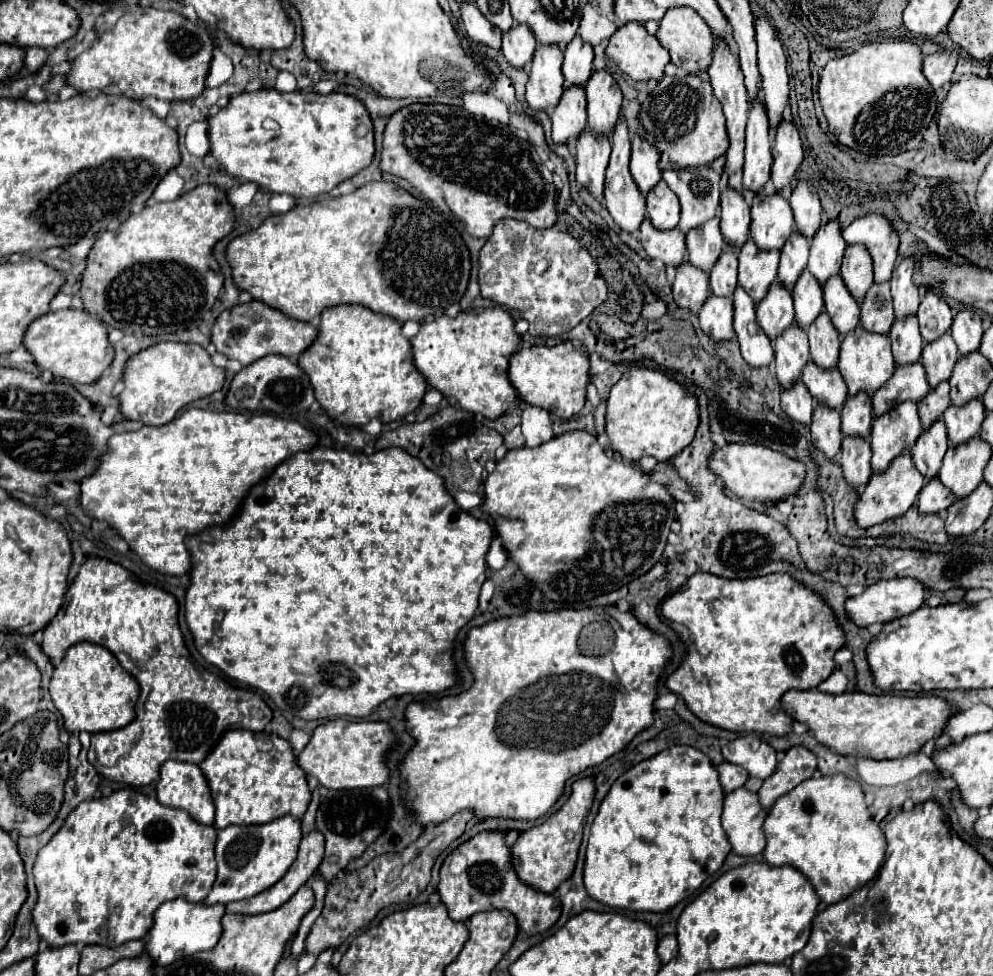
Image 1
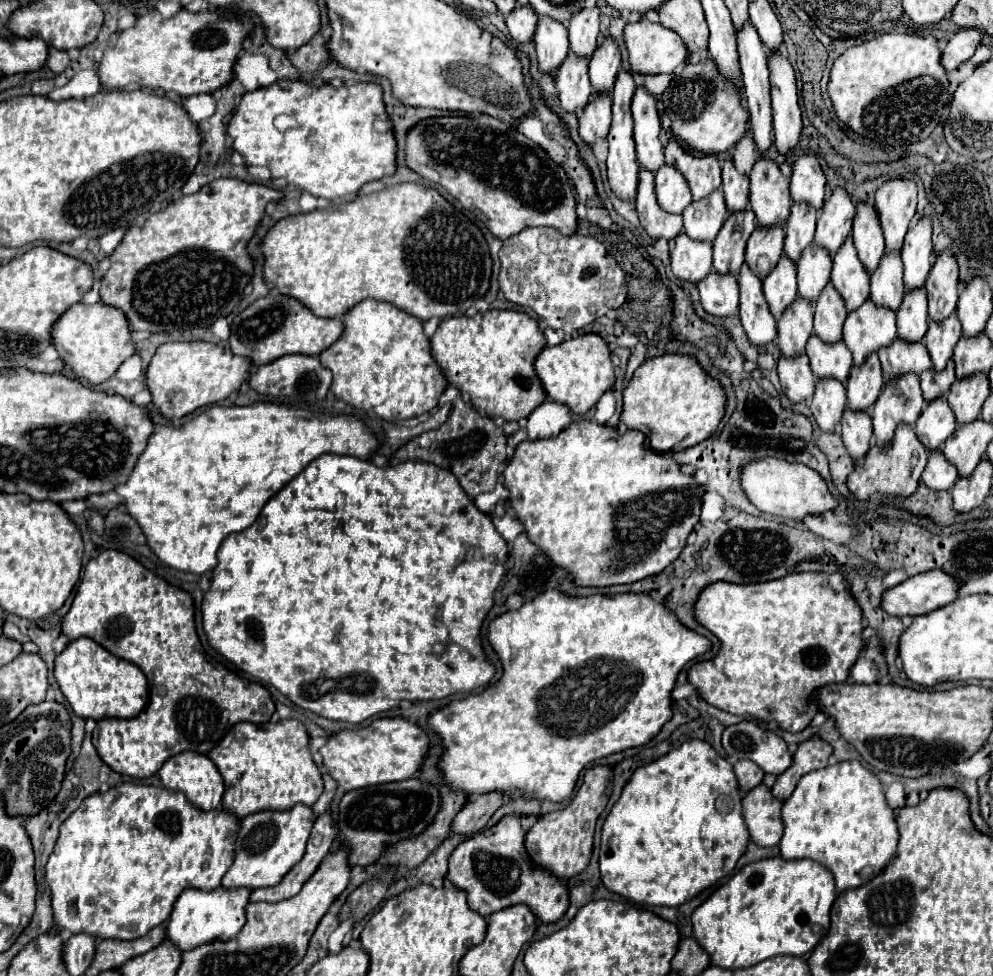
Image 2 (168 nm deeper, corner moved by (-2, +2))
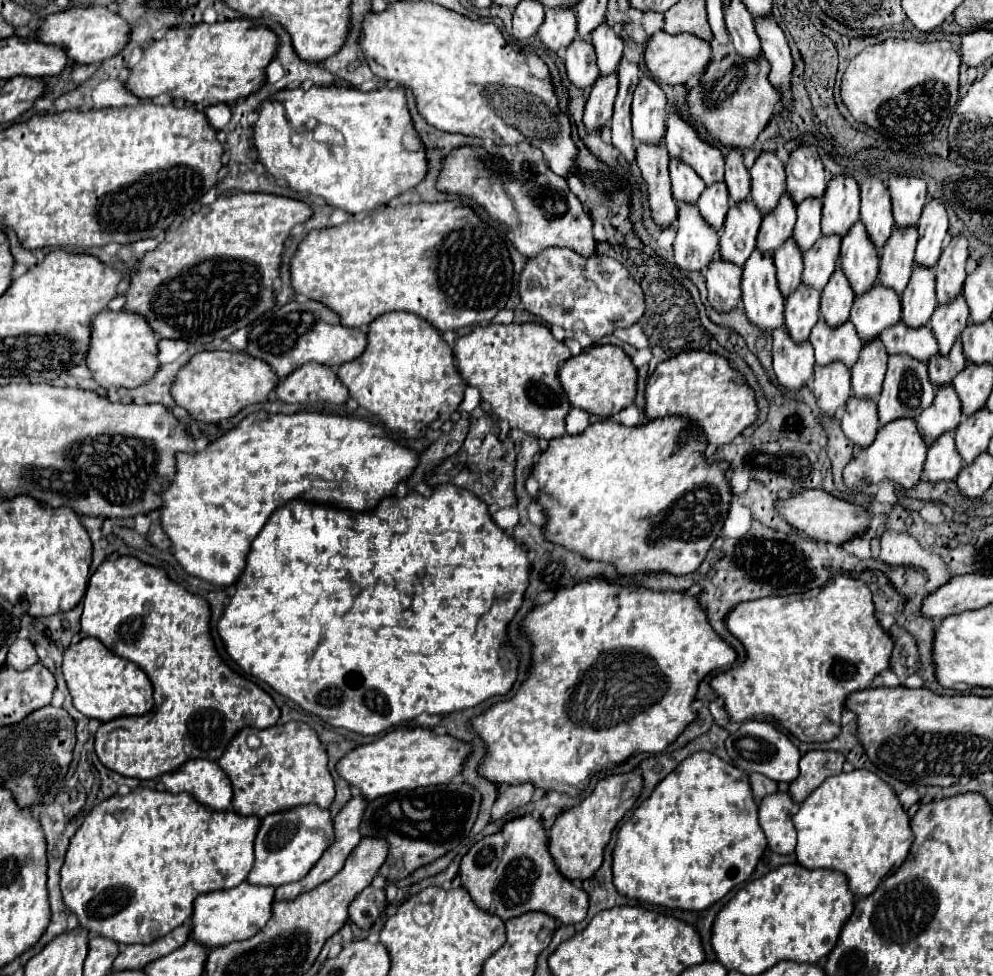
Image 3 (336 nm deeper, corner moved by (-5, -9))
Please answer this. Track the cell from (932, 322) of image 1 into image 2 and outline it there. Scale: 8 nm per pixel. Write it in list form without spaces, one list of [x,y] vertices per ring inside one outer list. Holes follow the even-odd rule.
[[[942,250],[926,280],[930,320],[940,322],[956,310],[958,302],[958,262],[952,250]]]

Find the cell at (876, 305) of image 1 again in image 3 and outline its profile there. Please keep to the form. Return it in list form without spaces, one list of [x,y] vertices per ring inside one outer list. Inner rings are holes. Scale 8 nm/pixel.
[[[909,227],[907,231],[893,229],[887,245],[883,247],[879,261],[879,281],[883,287],[893,289],[901,295],[911,279],[913,271],[913,253],[917,245],[917,229]]]

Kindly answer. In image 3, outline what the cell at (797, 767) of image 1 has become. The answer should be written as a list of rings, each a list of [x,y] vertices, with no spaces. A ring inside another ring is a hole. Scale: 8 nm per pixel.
[[[809,751],[801,757],[801,773],[799,777],[789,785],[789,795],[795,803],[801,803],[815,787],[819,787],[827,777],[839,775],[841,767],[845,763],[845,757],[839,751]]]

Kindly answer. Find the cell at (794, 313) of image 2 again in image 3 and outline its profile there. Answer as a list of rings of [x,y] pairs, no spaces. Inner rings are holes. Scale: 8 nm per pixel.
[[[803,283],[785,301],[785,329],[795,343],[805,343],[811,329],[819,321],[819,297],[817,289],[805,287]]]

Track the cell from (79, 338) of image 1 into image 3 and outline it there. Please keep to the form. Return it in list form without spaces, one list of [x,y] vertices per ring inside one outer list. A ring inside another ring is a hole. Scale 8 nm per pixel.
[[[101,311],[101,315],[95,315],[91,321],[91,343],[85,365],[103,389],[139,387],[149,381],[159,367],[157,339],[141,315],[129,311]]]

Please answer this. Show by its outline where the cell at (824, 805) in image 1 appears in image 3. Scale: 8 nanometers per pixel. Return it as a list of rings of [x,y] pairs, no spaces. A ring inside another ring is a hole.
[[[855,769],[851,773],[839,773],[835,777],[827,777],[803,803],[797,815],[793,817],[793,825],[799,833],[799,843],[795,849],[797,861],[805,869],[835,869],[841,871],[849,881],[849,891],[855,897],[871,895],[877,885],[887,877],[893,869],[897,869],[913,843],[913,833],[909,829],[909,817],[901,809],[901,803],[893,789],[881,781],[875,773],[867,769]]]

